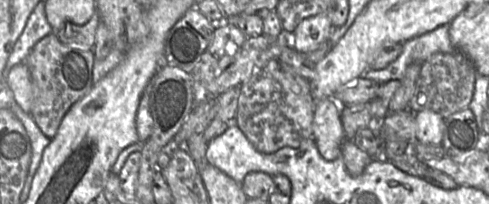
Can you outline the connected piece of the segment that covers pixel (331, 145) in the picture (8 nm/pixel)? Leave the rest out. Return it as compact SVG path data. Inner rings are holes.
M333 98L316 102L312 124L312 137L321 156L335 160L341 154L341 145L346 139L340 119L341 106Z

